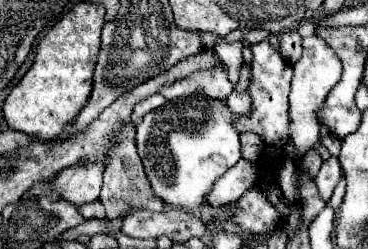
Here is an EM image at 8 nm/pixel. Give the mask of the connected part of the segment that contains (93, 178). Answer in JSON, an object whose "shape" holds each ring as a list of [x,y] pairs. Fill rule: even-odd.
{"shape":[[[86,162],[64,168],[56,178],[56,190],[64,200],[74,202],[76,206],[94,202],[100,196],[104,164]]]}

